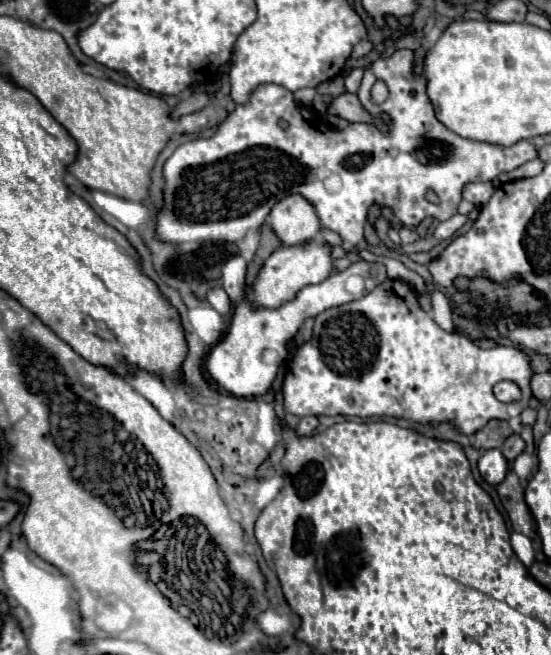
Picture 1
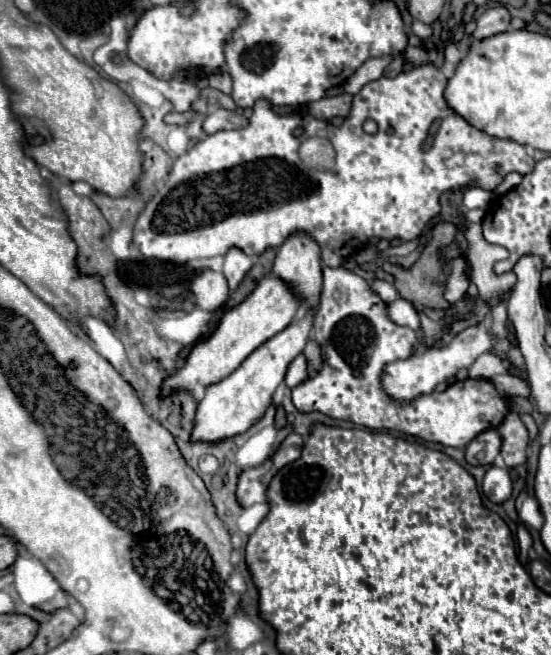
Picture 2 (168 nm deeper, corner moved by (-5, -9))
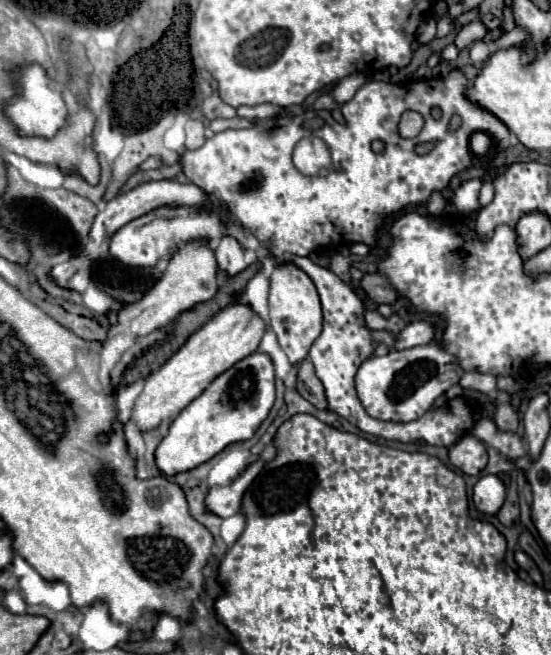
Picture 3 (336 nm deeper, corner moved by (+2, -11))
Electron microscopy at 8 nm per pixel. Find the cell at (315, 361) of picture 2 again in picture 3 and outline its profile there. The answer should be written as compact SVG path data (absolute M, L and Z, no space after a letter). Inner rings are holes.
M306 359L300 363L300 371L298 371L298 393L308 399L316 409L328 411L328 401L324 395L324 385L320 383L320 379L314 373L312 363Z

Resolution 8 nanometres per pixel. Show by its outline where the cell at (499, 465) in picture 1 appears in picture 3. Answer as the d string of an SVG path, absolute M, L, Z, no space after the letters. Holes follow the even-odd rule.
M484 475L474 485L472 501L476 511L486 515L496 515L504 503L504 485L496 475Z

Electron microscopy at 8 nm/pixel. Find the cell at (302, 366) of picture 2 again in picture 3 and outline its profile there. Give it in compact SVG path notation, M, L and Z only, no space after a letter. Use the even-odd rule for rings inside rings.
M276 265L270 277L270 325L278 337L278 343L282 351L288 355L290 363L296 365L308 357L308 351L314 343L314 339L322 331L322 307L318 291L312 283L312 279L298 269L296 265Z

